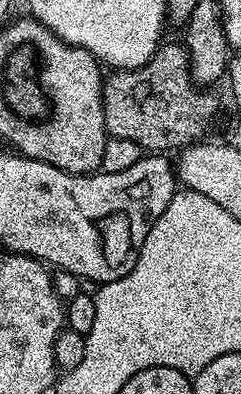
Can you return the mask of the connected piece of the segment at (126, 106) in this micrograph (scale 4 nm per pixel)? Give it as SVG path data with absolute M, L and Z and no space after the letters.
M161 44L155 55L142 67L137 69L118 69L111 74L104 83L104 114L109 137L136 137L145 133L152 137L153 150L179 151L187 146L197 144L208 133L208 128L216 121L216 112L220 105L212 91L205 91L197 86L192 79L188 51L183 44Z

